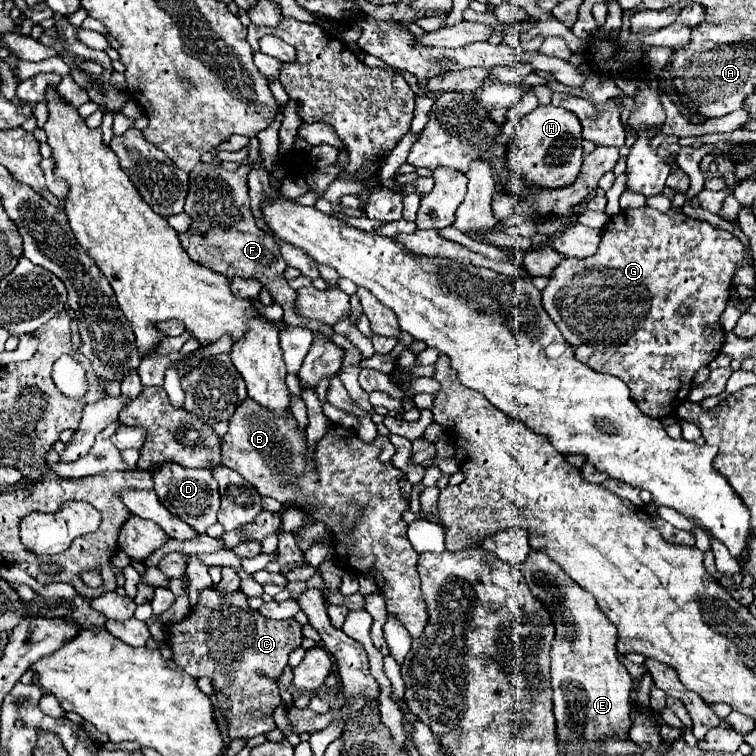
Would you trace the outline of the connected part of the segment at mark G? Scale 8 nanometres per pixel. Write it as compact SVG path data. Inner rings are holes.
M648 206L632 208L632 210L622 210L620 214L612 216L606 222L604 234L602 234L600 246L598 246L598 252L592 258L584 258L584 260L564 258L564 264L560 264L560 268L556 268L556 272L548 280L548 286L542 290L542 306L548 312L548 316L554 320L554 324L562 332L562 336L568 340L568 344L574 346L574 352L576 352L578 360L582 360L584 364L588 364L596 372L608 372L608 374L614 374L614 376L622 378L628 384L628 388L630 388L632 400L638 404L638 408L644 414L648 414L652 418L666 418L666 416L674 414L676 408L688 398L694 374L700 368L708 366L720 354L720 348L722 348L722 342L724 342L724 330L722 330L718 318L720 318L720 314L722 314L722 310L726 306L726 298L730 294L732 276L740 268L738 264L740 264L742 258L744 258L742 242L736 236L732 236L730 232L716 230L714 226L710 226L704 220L690 218L690 216L682 214L682 212L666 212L666 214L662 214L662 212L658 212L654 208L648 208ZM680 304L690 306L690 314L688 316L678 316L676 314L676 308Z

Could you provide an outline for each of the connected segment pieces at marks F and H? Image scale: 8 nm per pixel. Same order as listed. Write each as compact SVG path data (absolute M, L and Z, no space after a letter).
M200 162L190 172L190 190L186 196L184 212L192 218L192 222L200 222L200 236L184 232L184 250L188 256L228 278L244 278L244 280L258 280L264 290L270 292L270 296L282 304L284 308L284 320L290 326L304 326L310 328L314 334L320 334L324 338L334 336L334 330L326 324L320 324L320 320L310 320L306 316L300 316L296 308L296 290L290 288L286 282L284 268L286 262L280 254L280 246L276 246L274 238L260 230L256 226L254 214L250 210L250 198L248 198L248 186L246 176L250 172L250 162L244 164L236 172L224 170L218 162Z
M552 104L534 108L520 120L512 136L508 146L508 160L512 168L512 196L518 196L518 190L524 192L528 186L562 188L572 184L582 166L582 136L578 116L566 108L558 108Z

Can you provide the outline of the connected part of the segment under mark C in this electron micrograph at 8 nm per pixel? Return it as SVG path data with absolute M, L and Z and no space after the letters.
M216 586L200 590L200 598L196 606L192 606L190 614L184 620L168 626L168 646L172 650L172 660L176 666L194 678L208 676L214 680L216 698L220 700L220 708L226 720L230 722L230 738L252 738L276 728L272 714L282 704L276 678L286 668L290 652L296 650L300 642L302 626L296 620L270 620L266 616L260 616L260 612L248 606L246 594L240 588L234 592L224 592Z

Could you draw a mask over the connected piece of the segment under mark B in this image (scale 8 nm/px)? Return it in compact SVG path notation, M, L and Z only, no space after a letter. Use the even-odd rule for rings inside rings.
M248 398L236 408L236 412L230 418L230 428L224 434L224 444L222 444L222 456L224 456L224 466L236 470L242 474L258 492L260 496L270 496L278 500L280 504L294 502L298 508L310 510L308 522L320 520L332 528L332 542L338 554L338 560L360 574L370 574L378 588L384 592L386 598L386 612L394 616L396 620L402 622L402 626L412 634L416 640L426 622L428 622L428 612L426 604L420 596L420 578L416 572L416 562L418 562L418 552L412 548L412 544L406 538L408 524L402 520L402 512L408 506L408 500L400 496L400 490L396 488L402 470L394 468L390 464L390 458L394 454L394 446L386 436L378 436L372 444L362 442L354 432L346 434L344 426L330 424L328 432L316 446L316 470L312 470L306 462L306 436L296 430L296 420L276 420L270 412L264 412L258 404L252 404Z

